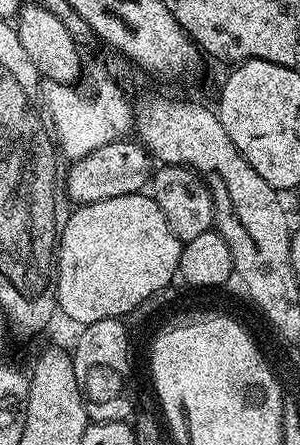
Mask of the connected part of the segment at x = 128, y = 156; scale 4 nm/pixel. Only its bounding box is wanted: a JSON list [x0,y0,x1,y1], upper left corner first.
[65,141,155,204]

